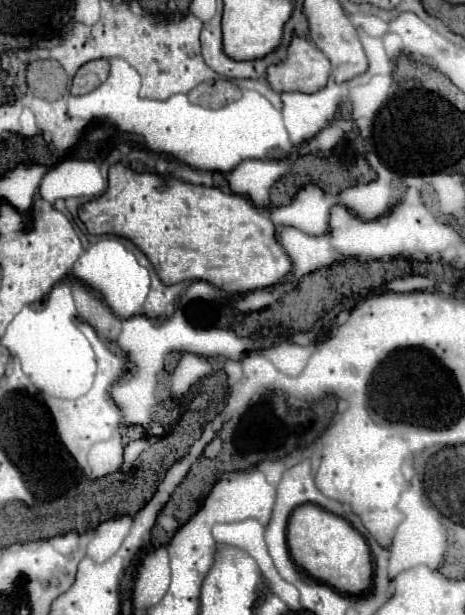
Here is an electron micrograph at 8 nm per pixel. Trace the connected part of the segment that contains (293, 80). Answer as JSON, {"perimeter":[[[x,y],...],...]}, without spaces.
{"perimeter":[[[292,34],[286,58],[268,66],[266,78],[276,92],[316,92],[330,76],[328,58],[308,38]]]}

